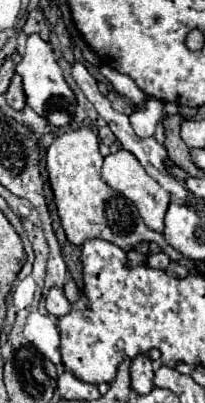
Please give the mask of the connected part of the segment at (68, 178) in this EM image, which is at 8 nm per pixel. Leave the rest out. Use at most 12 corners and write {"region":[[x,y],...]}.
{"region":[[81,127],[45,161],[69,243],[127,251],[155,241],[183,257],[101,177],[99,139]]}

